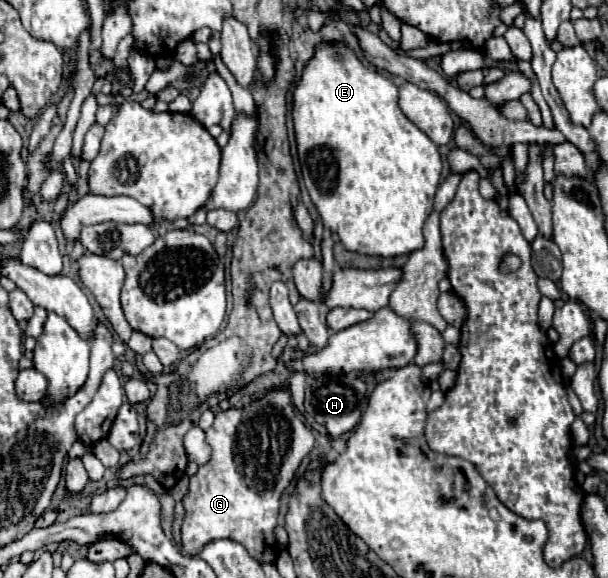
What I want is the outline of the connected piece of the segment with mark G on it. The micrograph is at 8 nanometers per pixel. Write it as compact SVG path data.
M290 390L270 392L262 400L256 400L244 408L228 408L216 414L214 424L206 430L206 440L212 446L212 458L206 466L200 466L196 476L190 478L190 486L186 496L182 498L186 516L180 528L182 534L182 550L188 556L198 556L206 542L228 538L242 544L252 558L262 560L266 546L270 546L270 562L276 560L276 518L280 508L280 494L294 478L296 468L302 458L310 454L314 446L312 432L304 426L304 422L296 416L292 406Z

